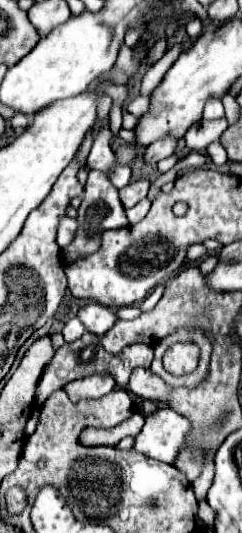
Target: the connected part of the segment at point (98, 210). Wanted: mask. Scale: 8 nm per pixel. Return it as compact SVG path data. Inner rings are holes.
M89 170L87 178L87 186L85 186L85 192L83 192L83 204L79 206L77 210L77 222L79 222L79 230L75 234L75 240L71 242L71 246L67 246L63 250L61 256L65 266L73 264L77 258L83 258L87 254L91 254L99 242L101 242L101 232L103 230L111 230L111 228L123 228L123 226L129 226L129 220L125 216L125 210L123 210L123 204L119 202L119 194L117 194L117 188L111 184L111 180L107 178L105 172L99 172L99 170Z

